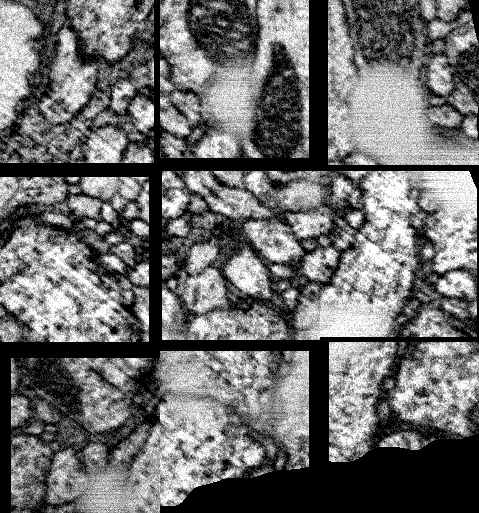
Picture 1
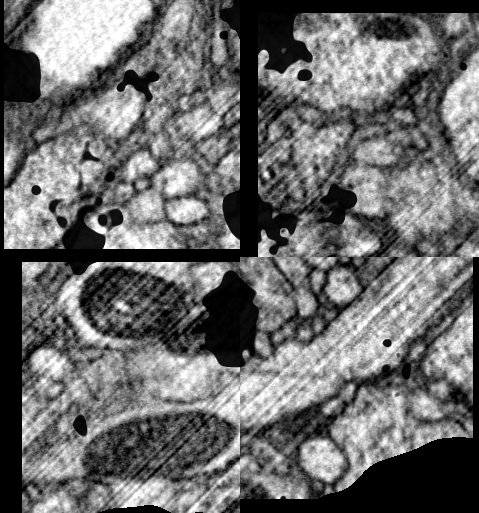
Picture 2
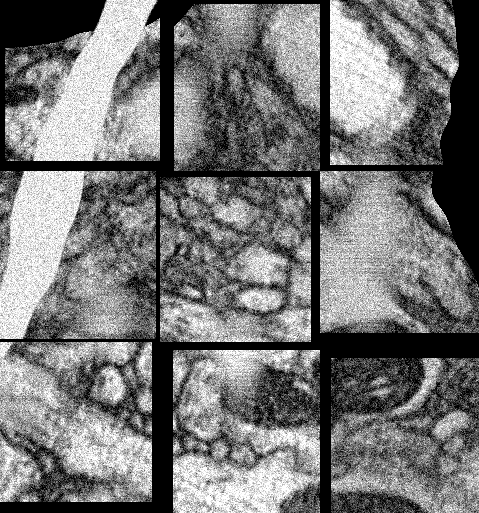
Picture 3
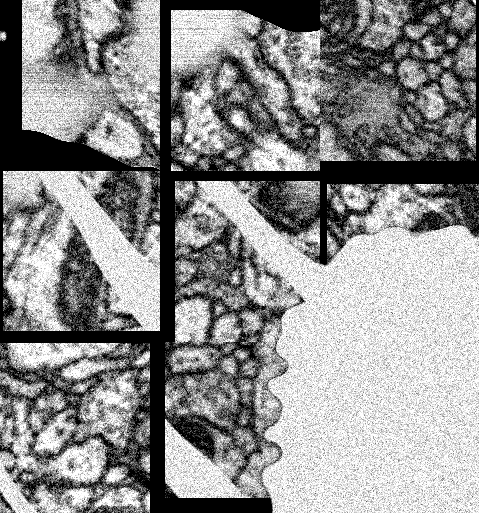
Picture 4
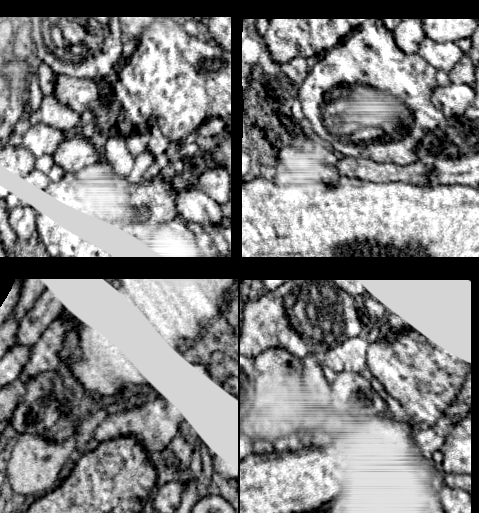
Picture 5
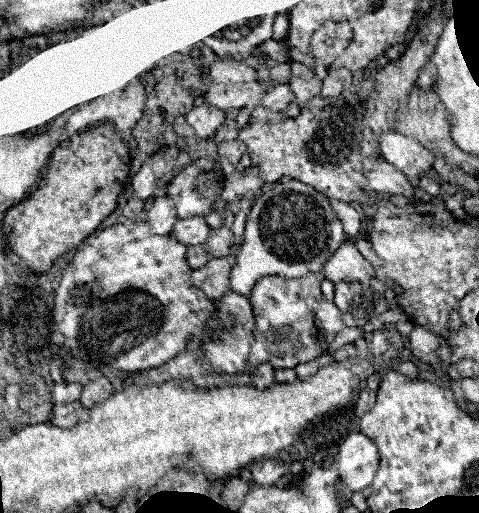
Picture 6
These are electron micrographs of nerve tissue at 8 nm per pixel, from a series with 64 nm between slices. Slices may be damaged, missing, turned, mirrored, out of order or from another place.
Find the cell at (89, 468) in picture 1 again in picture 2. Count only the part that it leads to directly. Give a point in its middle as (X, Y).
(458, 20)

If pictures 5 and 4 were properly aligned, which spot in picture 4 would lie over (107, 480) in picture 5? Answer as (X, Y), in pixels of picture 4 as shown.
(132, 66)

